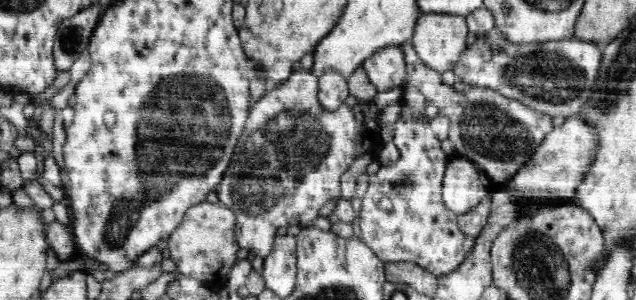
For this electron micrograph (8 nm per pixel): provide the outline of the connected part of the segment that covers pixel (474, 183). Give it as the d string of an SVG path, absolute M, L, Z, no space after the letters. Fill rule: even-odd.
M452 157L442 181L442 198L446 206L457 216L463 215L488 194L490 189L481 184L475 165L467 159Z

